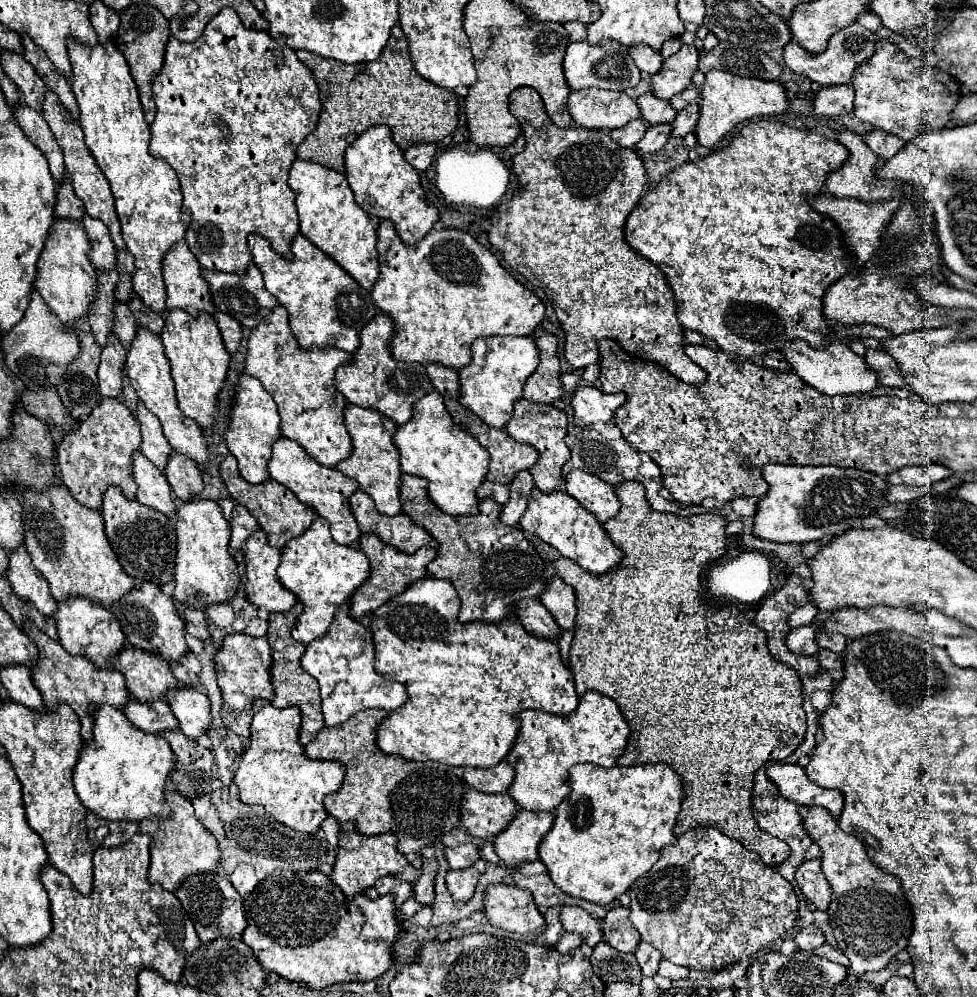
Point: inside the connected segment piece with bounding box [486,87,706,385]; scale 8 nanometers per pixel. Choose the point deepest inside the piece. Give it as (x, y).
(563, 229)

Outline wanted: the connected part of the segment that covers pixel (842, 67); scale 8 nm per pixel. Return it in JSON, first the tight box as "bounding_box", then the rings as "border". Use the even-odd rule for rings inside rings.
{"bounding_box":[784,23,876,87],"border":[[[852,23],[852,25],[844,27],[844,29],[840,29],[836,35],[832,35],[830,41],[828,41],[826,51],[818,53],[818,55],[812,55],[812,53],[804,51],[796,43],[788,43],[784,47],[784,63],[786,63],[786,67],[790,71],[794,71],[798,75],[804,75],[810,81],[820,83],[824,87],[830,87],[830,85],[848,85],[854,69],[858,65],[862,65],[864,61],[868,61],[868,57],[874,55],[874,43],[876,43],[876,37],[874,37],[872,31],[864,29],[858,23]]]}

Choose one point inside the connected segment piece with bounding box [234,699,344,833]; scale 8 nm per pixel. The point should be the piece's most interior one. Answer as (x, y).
(274, 772)

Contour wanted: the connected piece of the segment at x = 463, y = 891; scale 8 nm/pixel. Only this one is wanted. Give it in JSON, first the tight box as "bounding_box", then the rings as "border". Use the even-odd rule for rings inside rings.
{"bounding_box":[446,867,480,901],"border":[[[466,867],[460,871],[448,871],[446,873],[446,887],[452,893],[454,901],[468,901],[474,895],[476,883],[478,883],[480,873],[474,867]]]}

